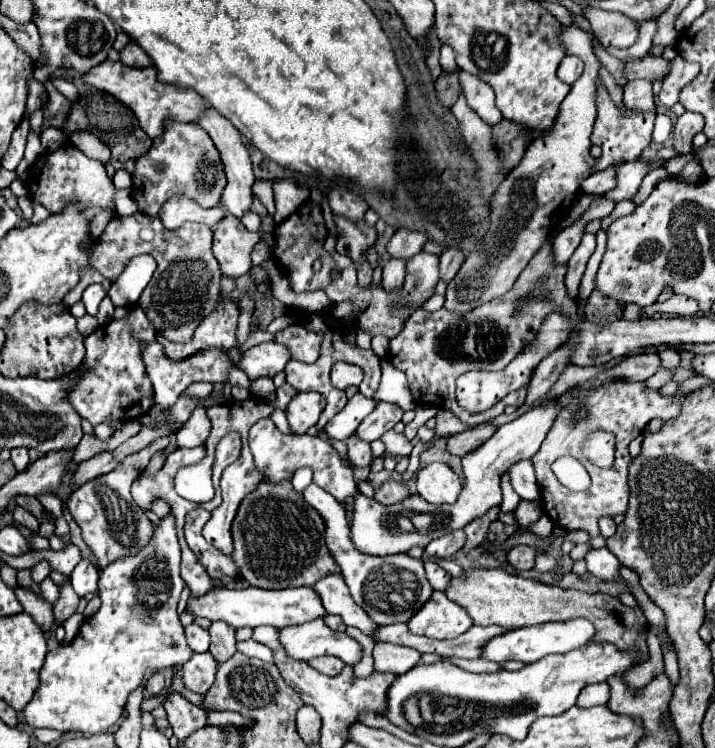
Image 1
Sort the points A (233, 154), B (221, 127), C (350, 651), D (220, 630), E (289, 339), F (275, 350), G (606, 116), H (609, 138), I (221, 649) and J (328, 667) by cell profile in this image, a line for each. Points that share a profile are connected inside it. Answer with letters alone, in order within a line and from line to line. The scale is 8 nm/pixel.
A B
C
D I
E
F
G H
J

